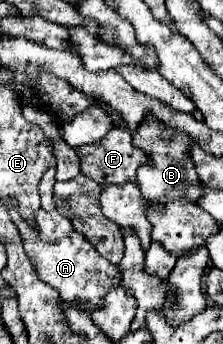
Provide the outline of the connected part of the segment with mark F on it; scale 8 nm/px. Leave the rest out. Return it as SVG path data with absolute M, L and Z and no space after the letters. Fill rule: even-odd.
M113 128L101 140L95 140L93 144L77 146L75 150L81 158L81 172L101 186L107 186L107 184L121 186L125 182L135 182L137 168L149 164L149 154L141 148L135 148L133 136L127 130L119 130L119 128Z

